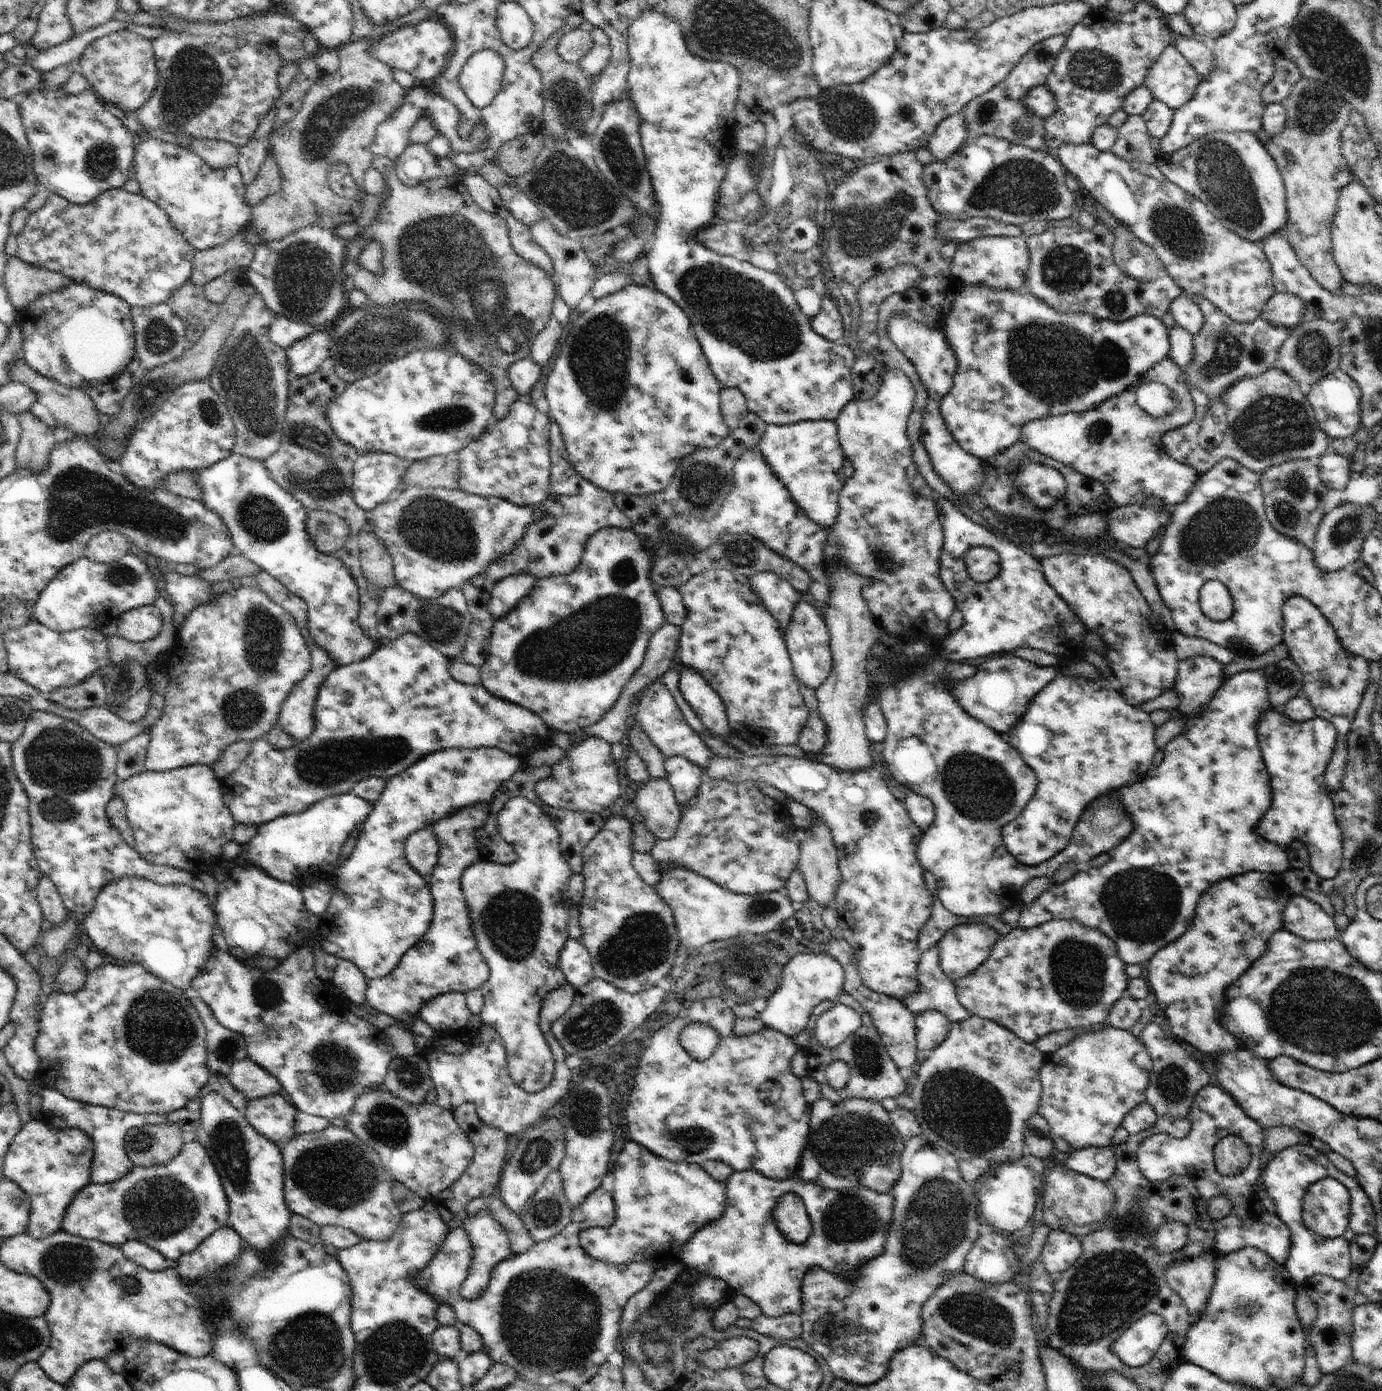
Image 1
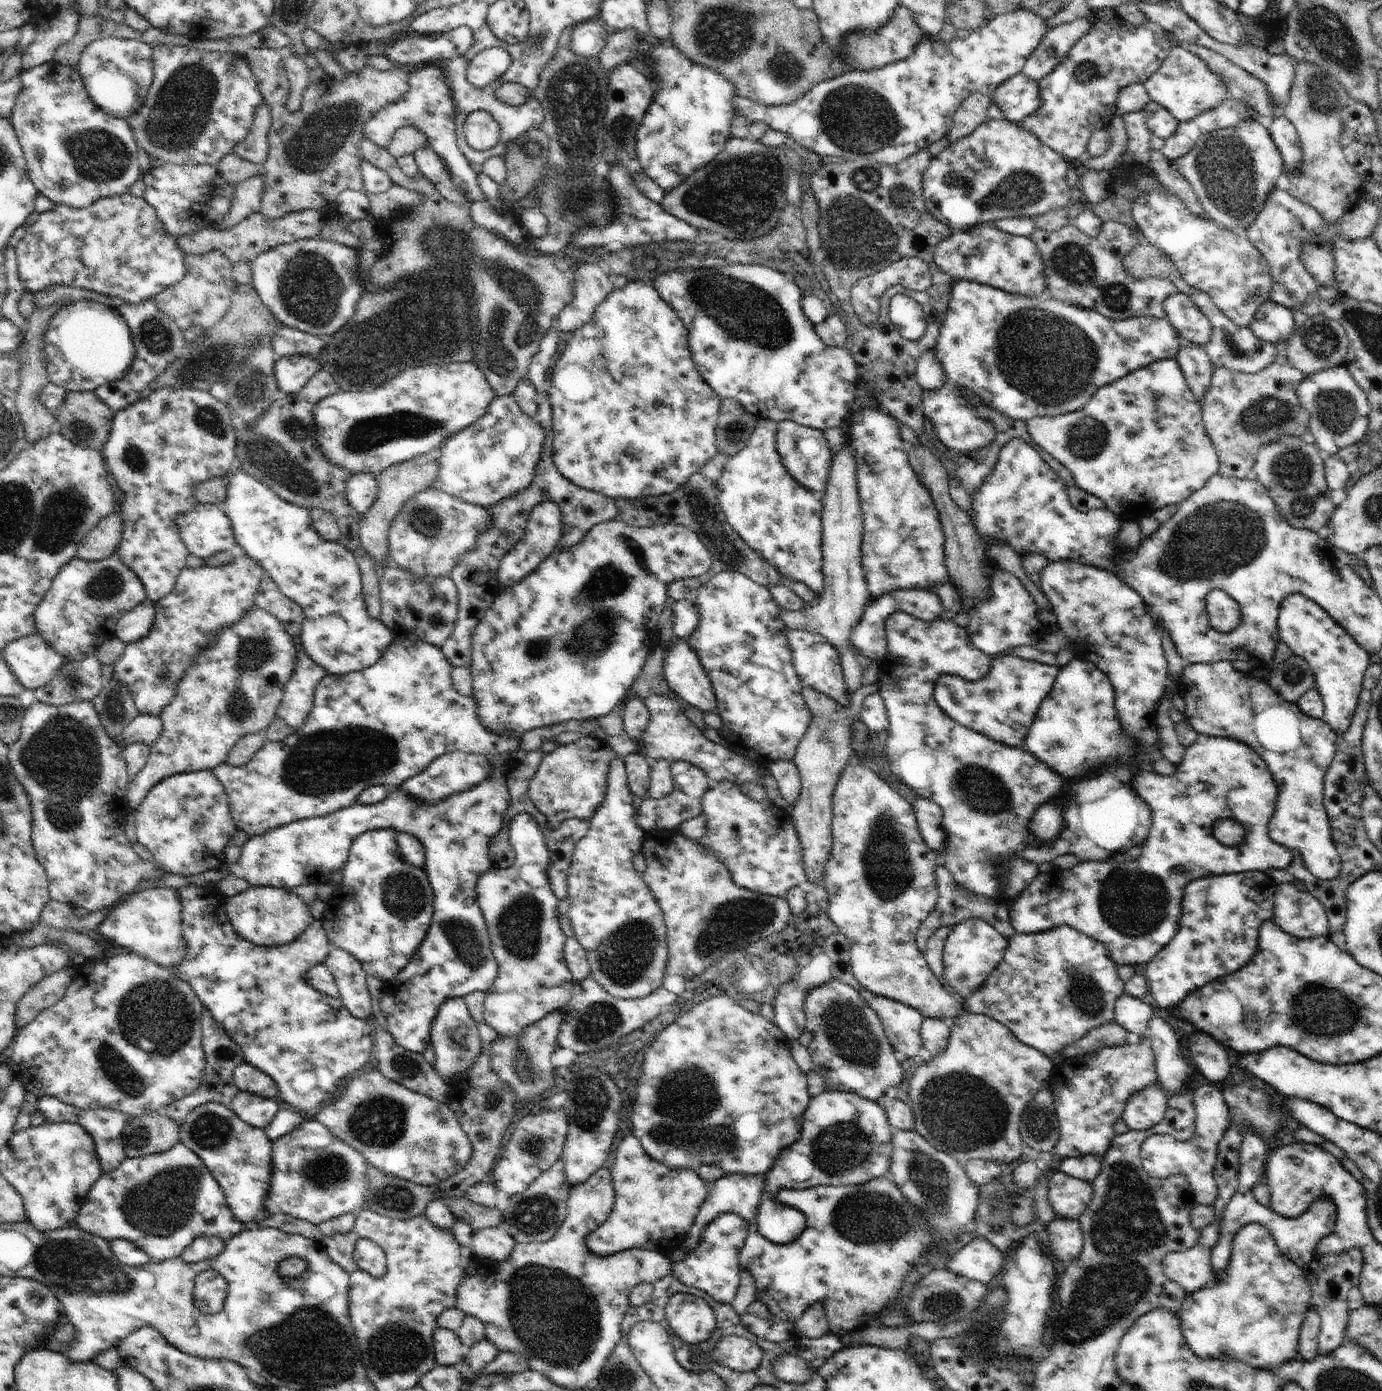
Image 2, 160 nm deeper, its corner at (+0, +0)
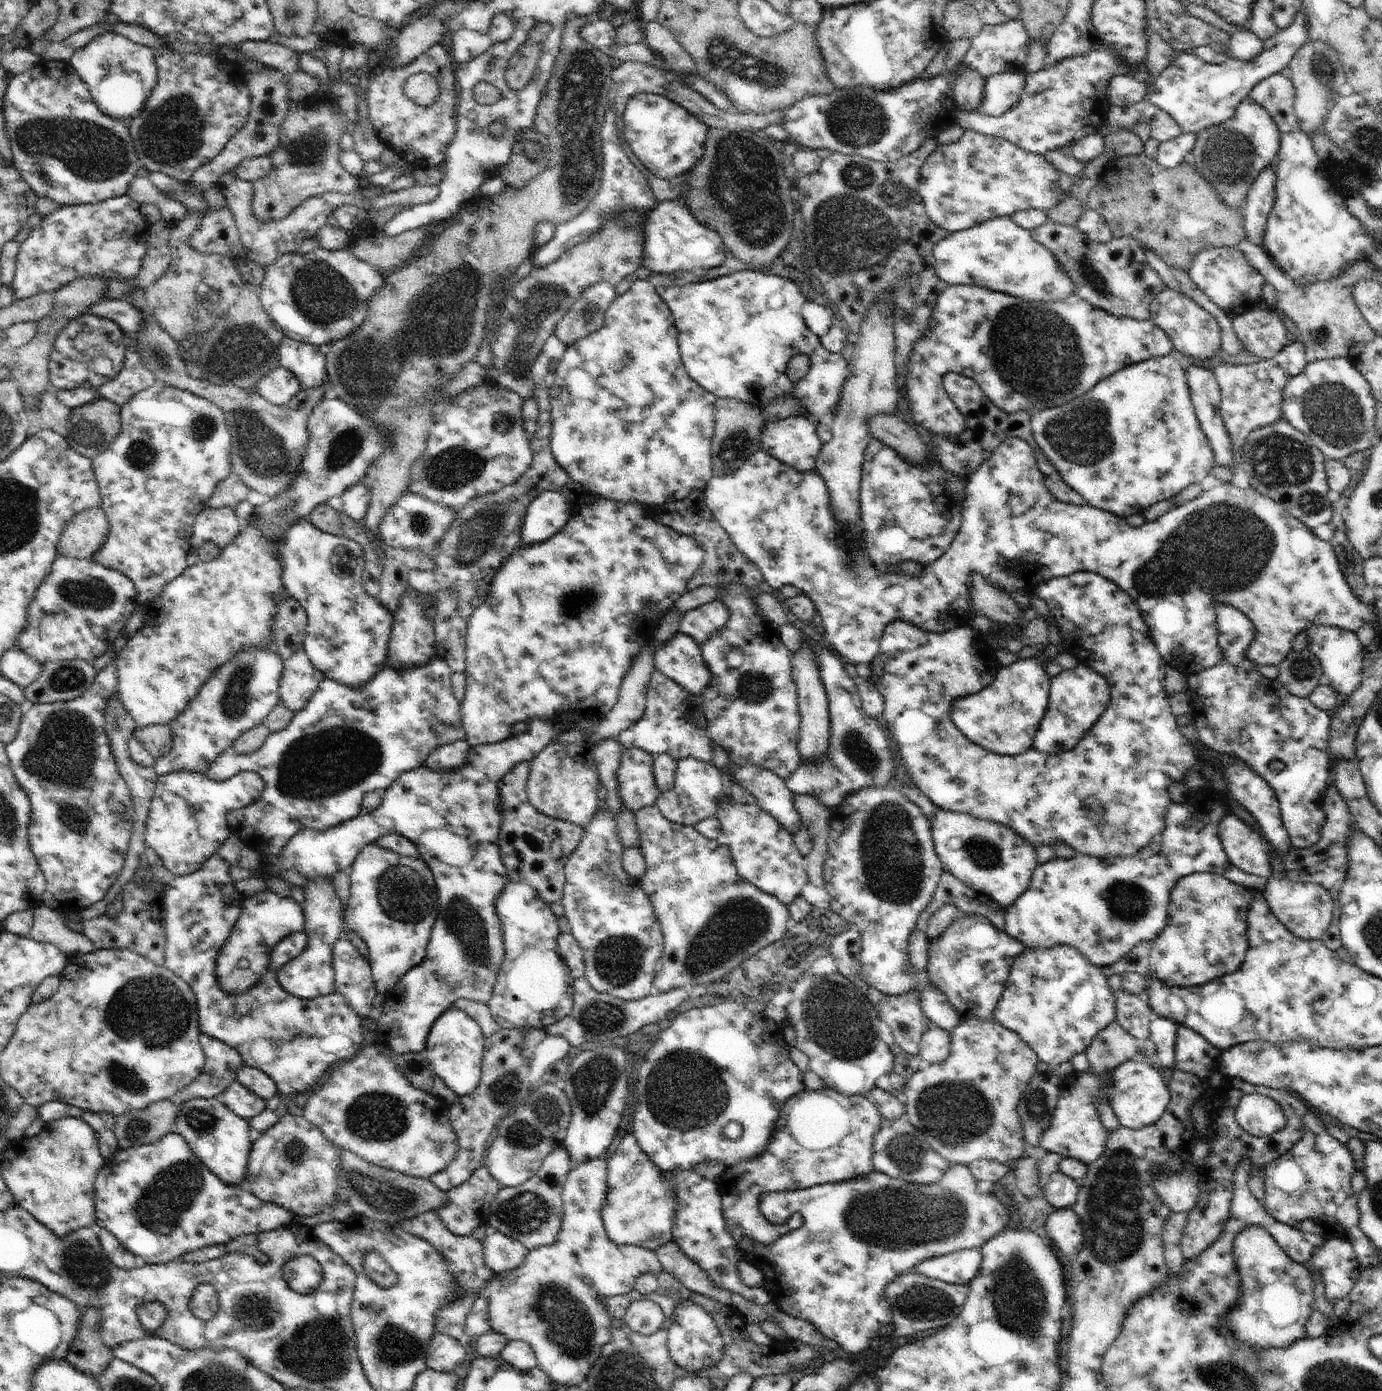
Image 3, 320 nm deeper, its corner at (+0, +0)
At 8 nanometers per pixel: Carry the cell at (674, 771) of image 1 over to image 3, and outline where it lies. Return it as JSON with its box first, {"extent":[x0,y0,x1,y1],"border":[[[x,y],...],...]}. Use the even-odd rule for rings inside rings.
{"extent":[655,757,730,827],"border":[[[694,757],[677,761],[674,786],[661,793],[655,805],[671,822],[695,827],[708,817],[716,817],[721,801],[730,798],[724,792],[724,778],[721,771],[713,763],[705,763]]]}

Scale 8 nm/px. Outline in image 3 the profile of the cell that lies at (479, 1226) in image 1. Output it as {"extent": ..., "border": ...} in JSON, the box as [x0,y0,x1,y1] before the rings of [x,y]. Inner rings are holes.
{"extent":[483,1231,529,1274],"border":[[[498,1231],[483,1240],[483,1247],[486,1266],[496,1274],[516,1270],[529,1253],[521,1242]]]}

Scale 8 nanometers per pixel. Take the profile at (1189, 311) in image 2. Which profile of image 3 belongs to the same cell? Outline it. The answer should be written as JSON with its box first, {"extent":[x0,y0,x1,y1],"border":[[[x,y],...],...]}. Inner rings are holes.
{"extent":[1149,286,1221,362],"border":[[[1165,286],[1149,304],[1149,315],[1154,324],[1171,338],[1173,348],[1180,351],[1186,360],[1199,358],[1208,362],[1221,350],[1221,328],[1218,319],[1184,293]]]}

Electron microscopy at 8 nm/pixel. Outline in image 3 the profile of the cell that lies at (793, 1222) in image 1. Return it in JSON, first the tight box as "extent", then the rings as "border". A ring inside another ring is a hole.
{"extent":[715,1086,883,1247],"border":[[[826,1086],[818,1090],[805,1088],[802,1092],[792,1095],[786,1100],[784,1106],[780,1109],[774,1136],[770,1139],[763,1153],[750,1160],[744,1159],[728,1167],[719,1180],[715,1182],[721,1196],[721,1211],[731,1237],[735,1241],[735,1246],[738,1247],[739,1242],[745,1238],[771,1245],[785,1234],[800,1228],[803,1223],[803,1216],[800,1212],[794,1212],[781,1225],[773,1225],[768,1222],[759,1209],[759,1198],[763,1194],[799,1191],[822,1183],[844,1182],[874,1171],[872,1157],[875,1150],[873,1142],[882,1120],[883,1116],[878,1112],[876,1105],[872,1104],[871,1100],[868,1100],[868,1097],[862,1095],[850,1096]]]}

